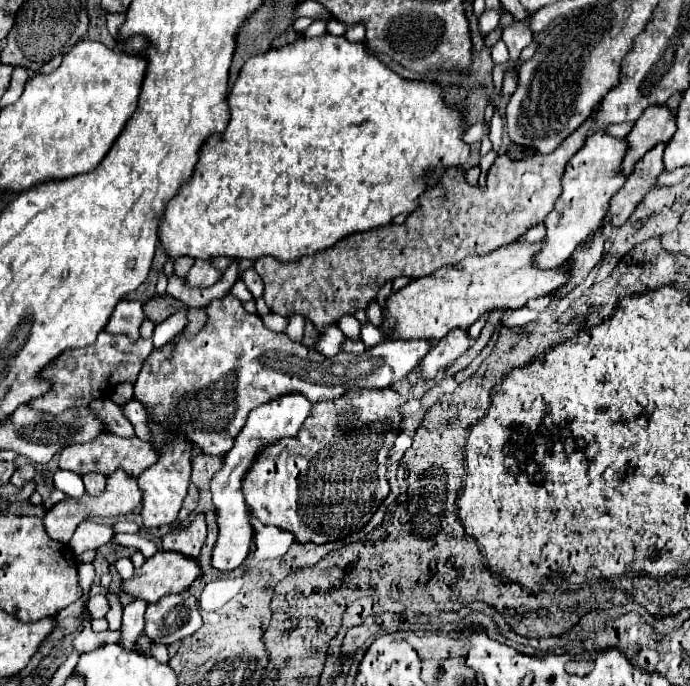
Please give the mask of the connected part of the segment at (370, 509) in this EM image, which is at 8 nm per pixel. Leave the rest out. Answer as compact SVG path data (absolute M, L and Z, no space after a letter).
M390 387L348 391L336 401L315 403L298 435L290 439L284 437L282 441L276 441L270 447L262 449L256 457L258 461L242 479L242 491L252 515L264 525L276 525L278 529L294 533L296 541L300 543L322 545L360 531L390 493L386 481L386 461L388 451L400 433L398 423L402 419L404 403L406 399L394 393Z

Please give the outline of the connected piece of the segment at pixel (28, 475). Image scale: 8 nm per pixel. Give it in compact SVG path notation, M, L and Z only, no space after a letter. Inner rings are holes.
M22 465L22 467L18 467L18 469L14 471L14 475L12 475L10 483L12 483L12 485L16 485L16 487L24 487L28 481L32 481L32 479L34 479L34 475L36 475L34 465Z

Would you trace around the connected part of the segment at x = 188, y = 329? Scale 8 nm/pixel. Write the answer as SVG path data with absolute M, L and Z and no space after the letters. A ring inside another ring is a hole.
M188 307L186 309L186 327L182 329L182 335L186 337L194 337L194 333L198 333L198 329L202 329L202 325L206 325L206 311L204 307L202 309L194 309L194 307Z

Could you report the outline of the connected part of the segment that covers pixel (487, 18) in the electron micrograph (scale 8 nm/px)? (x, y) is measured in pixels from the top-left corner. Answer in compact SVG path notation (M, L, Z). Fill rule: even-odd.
M492 8L492 9L485 9L484 13L482 13L479 19L479 29L486 36L490 33L493 29L498 26L500 20L500 9L499 8Z

